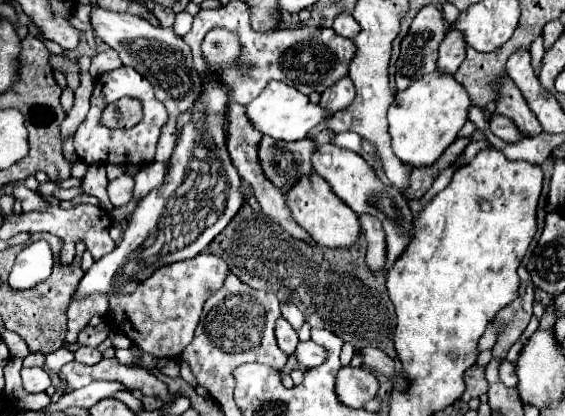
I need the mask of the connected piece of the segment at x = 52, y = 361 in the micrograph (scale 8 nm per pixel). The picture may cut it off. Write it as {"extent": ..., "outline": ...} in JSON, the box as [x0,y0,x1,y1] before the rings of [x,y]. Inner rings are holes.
{"extent":[46,348,74,374],"outline":[[[60,348],[60,350],[56,350],[56,352],[52,352],[52,354],[46,356],[46,368],[52,370],[54,374],[58,374],[60,368],[64,364],[72,362],[72,360],[74,360],[74,354],[70,350],[66,350],[66,348]]]}

